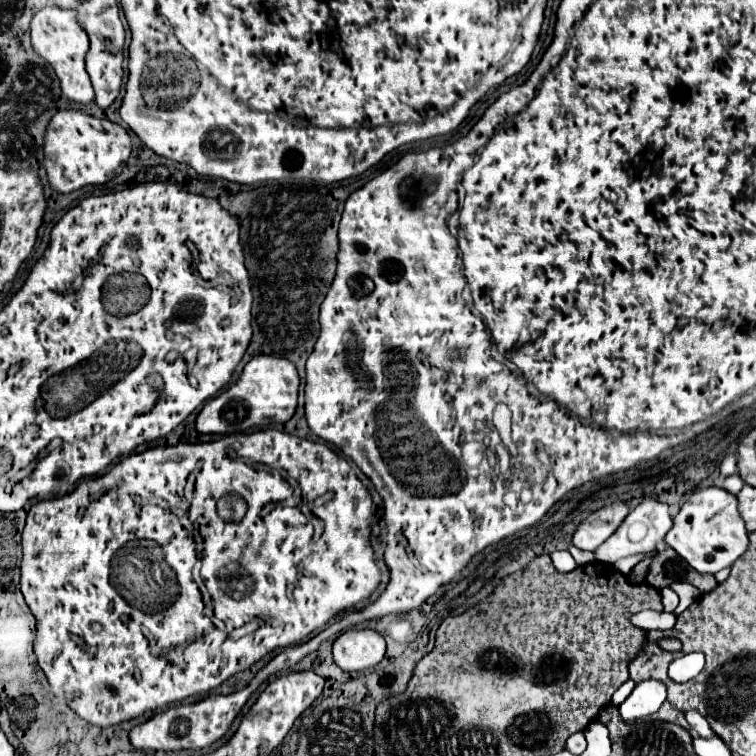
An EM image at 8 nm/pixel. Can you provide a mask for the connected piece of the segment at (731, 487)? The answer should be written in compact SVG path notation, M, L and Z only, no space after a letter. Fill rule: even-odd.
M730 475L730 477L726 477L724 483L722 483L722 489L728 491L728 493L732 493L732 495L736 495L742 487L744 487L744 481L740 481L738 475Z

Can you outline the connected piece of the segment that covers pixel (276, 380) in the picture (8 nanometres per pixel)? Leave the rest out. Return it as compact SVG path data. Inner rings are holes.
M256 355L252 357L240 379L222 391L218 397L210 399L196 417L198 433L210 435L230 435L230 433L246 433L264 423L286 423L296 411L300 377L292 361L272 357L272 355Z

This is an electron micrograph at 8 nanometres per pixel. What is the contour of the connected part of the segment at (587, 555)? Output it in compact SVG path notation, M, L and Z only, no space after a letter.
M575 546L568 548L569 552L575 559L578 566L584 566L594 561L594 553L589 551L580 550Z

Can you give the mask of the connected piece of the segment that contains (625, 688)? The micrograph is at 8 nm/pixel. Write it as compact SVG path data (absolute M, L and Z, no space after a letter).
M628 679L626 683L622 683L622 685L620 685L620 689L614 693L614 697L612 697L612 703L618 707L618 705L620 705L620 703L622 703L622 701L624 701L624 699L626 699L630 693L632 693L634 685L636 685L636 683L634 683L632 679Z

